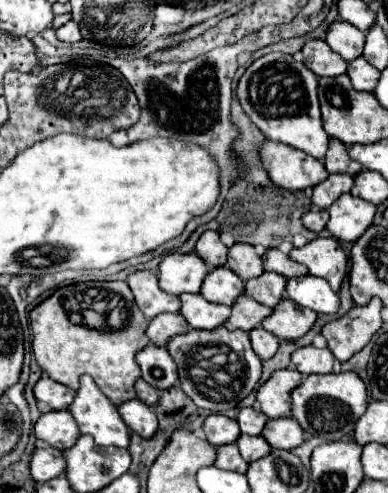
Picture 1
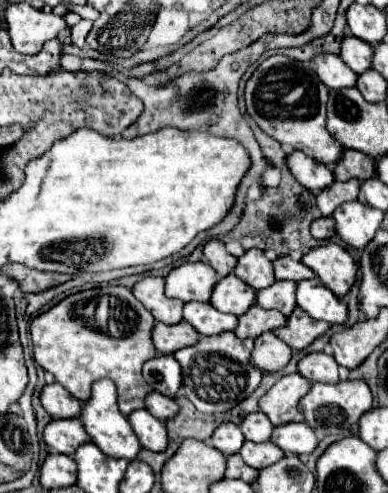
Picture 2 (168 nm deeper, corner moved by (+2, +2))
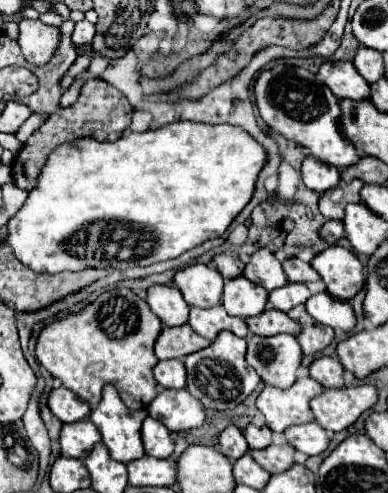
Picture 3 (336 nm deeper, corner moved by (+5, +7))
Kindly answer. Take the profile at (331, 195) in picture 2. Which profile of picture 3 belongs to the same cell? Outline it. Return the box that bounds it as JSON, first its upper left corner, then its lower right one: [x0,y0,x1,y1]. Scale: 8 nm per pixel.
[318,179,364,219]

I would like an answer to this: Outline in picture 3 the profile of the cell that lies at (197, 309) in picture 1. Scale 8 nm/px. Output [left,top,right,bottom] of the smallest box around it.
[188,305,248,339]

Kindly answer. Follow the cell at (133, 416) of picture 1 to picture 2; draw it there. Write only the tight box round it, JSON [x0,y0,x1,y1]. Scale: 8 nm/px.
[129,410,169,452]

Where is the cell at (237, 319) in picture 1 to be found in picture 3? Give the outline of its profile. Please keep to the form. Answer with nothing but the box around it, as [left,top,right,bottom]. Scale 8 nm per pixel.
[246,307,300,335]

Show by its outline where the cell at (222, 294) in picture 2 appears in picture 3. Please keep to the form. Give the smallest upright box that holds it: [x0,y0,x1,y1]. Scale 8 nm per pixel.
[222,277,268,317]

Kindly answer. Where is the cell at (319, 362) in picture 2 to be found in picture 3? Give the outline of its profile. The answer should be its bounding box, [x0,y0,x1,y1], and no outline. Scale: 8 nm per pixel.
[308,357,342,387]

